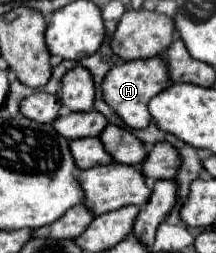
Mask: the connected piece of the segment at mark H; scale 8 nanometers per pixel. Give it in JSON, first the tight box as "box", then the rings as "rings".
{"box":[102,56,170,128],"rings":[[[162,56],[116,64],[116,66],[112,66],[112,70],[106,74],[106,78],[102,82],[106,104],[130,128],[146,128],[152,122],[150,112],[148,112],[148,102],[150,102],[150,98],[160,94],[166,86],[170,86],[170,78],[166,78],[166,62],[162,62]]]}

